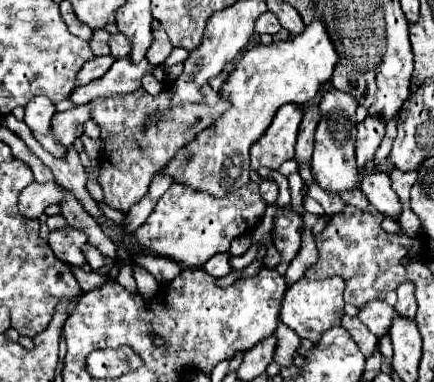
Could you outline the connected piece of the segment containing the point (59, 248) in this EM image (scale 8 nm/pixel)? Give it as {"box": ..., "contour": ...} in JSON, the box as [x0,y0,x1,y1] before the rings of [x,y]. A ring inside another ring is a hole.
{"box":[48,226,86,266],"contour":[[[66,226],[64,230],[54,230],[48,236],[48,244],[58,260],[62,260],[68,266],[82,266],[86,264],[86,258],[82,254],[82,244],[86,244],[86,234],[78,228]]]}

